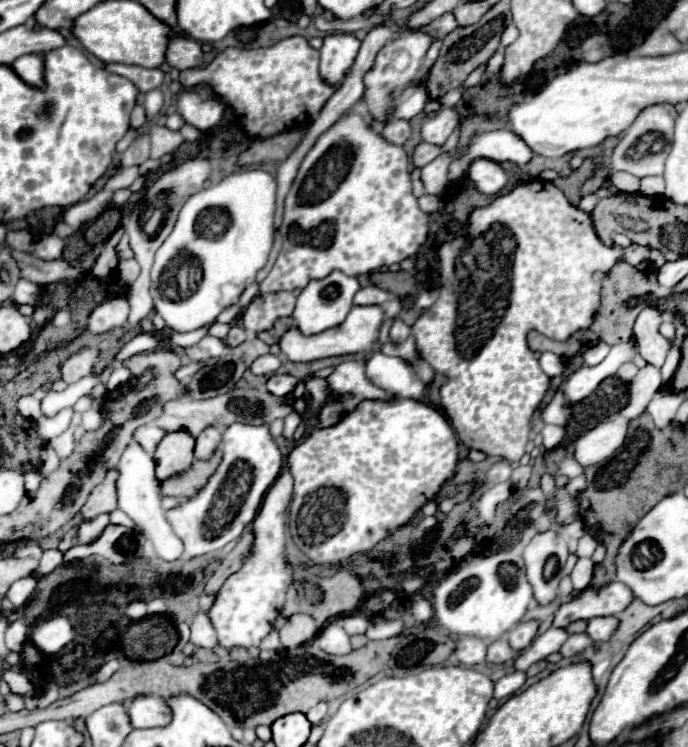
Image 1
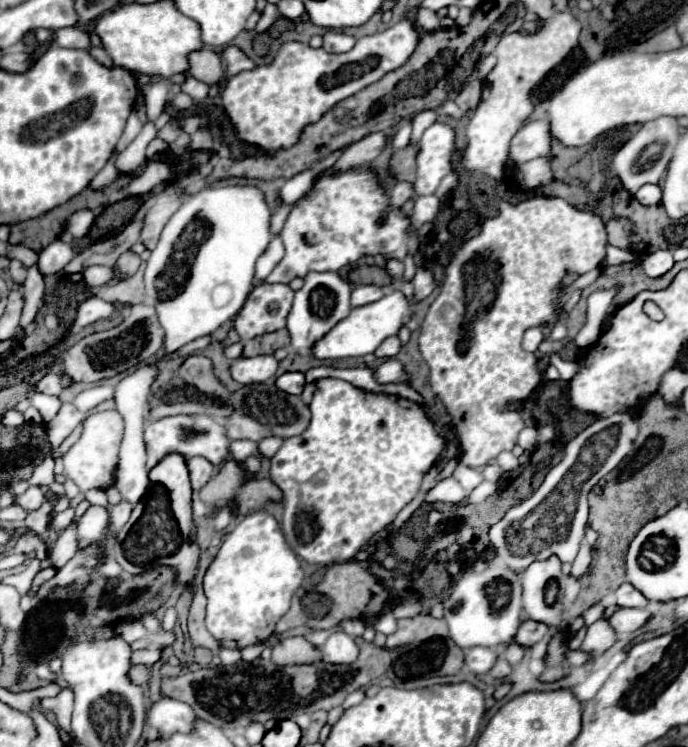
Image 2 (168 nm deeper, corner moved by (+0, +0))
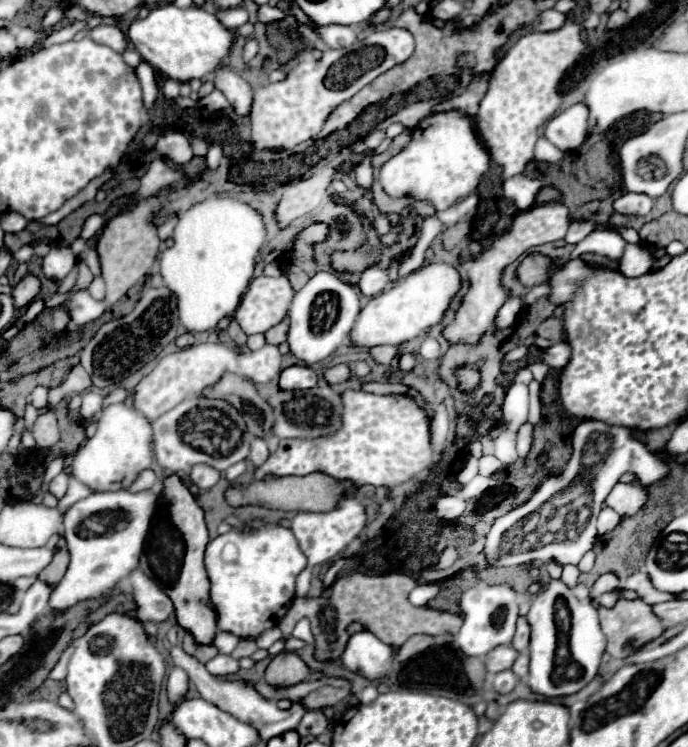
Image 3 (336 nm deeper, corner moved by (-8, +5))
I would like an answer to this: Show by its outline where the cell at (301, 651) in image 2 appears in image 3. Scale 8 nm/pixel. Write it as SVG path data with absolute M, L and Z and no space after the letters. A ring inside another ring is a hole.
M295 651L277 653L265 671L265 681L277 687L295 685L299 681L311 681L313 677L323 677L323 673L313 671Z

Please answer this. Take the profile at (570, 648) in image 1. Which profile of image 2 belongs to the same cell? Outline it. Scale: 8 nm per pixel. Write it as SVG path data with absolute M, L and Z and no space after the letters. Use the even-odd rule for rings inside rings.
M597 620L587 628L585 640L581 642L581 650L589 652L593 658L601 656L617 642L617 632L611 628L609 620Z

